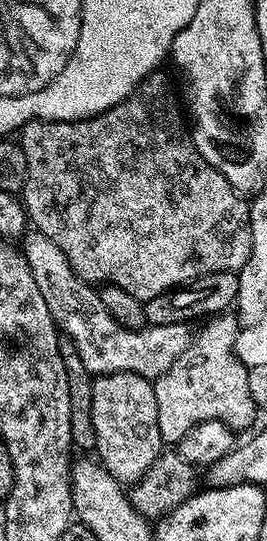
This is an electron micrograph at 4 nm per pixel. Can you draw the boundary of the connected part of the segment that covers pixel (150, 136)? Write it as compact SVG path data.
M160 69L146 75L133 89L133 93L129 93L129 97L99 115L93 115L89 119L30 119L17 135L17 142L23 146L27 166L27 180L21 192L21 202L30 226L45 233L45 237L49 237L49 241L53 241L53 245L57 245L57 249L65 253L69 265L84 283L125 289L125 293L144 301L181 287L184 283L190 283L202 275L218 271L237 273L245 265L245 261L249 261L251 252L251 209L248 200L233 185L229 185L226 177L213 169L213 165L209 165L205 157L201 157L188 128L183 128L185 115L181 110L180 100L179 103L175 100L171 79L165 72L166 70Z

